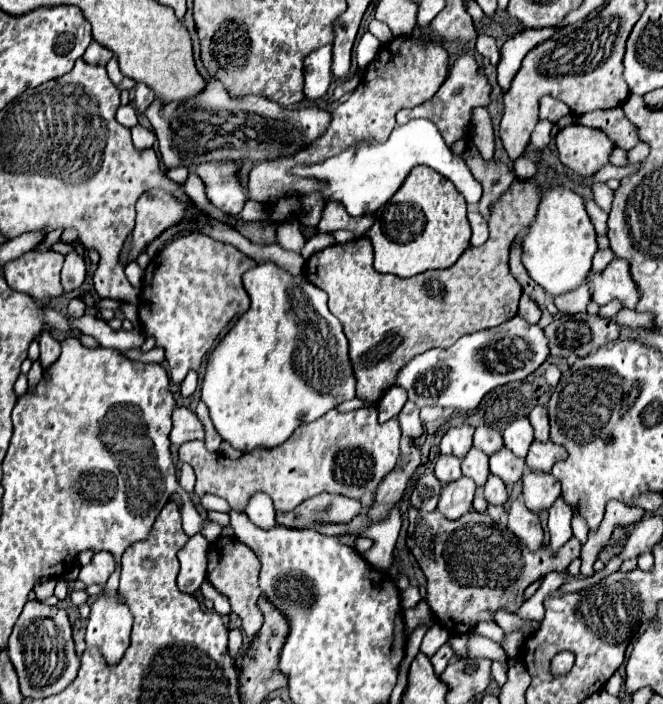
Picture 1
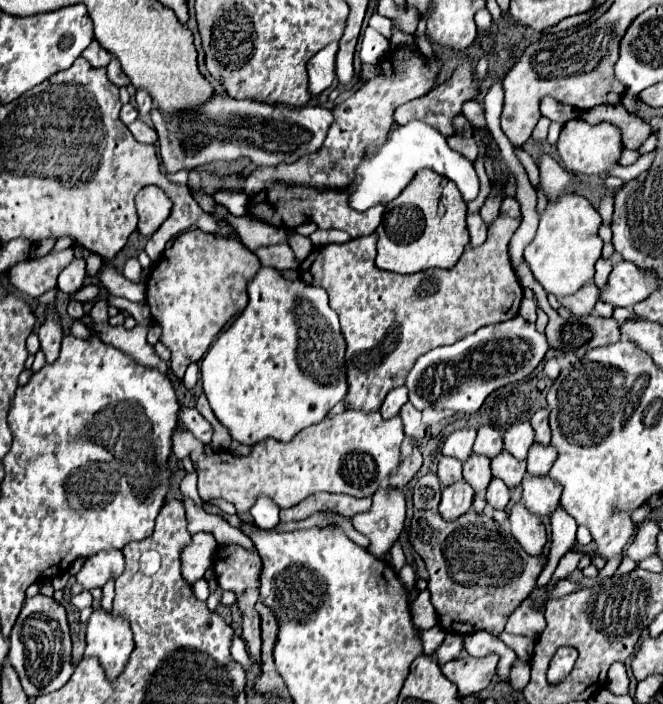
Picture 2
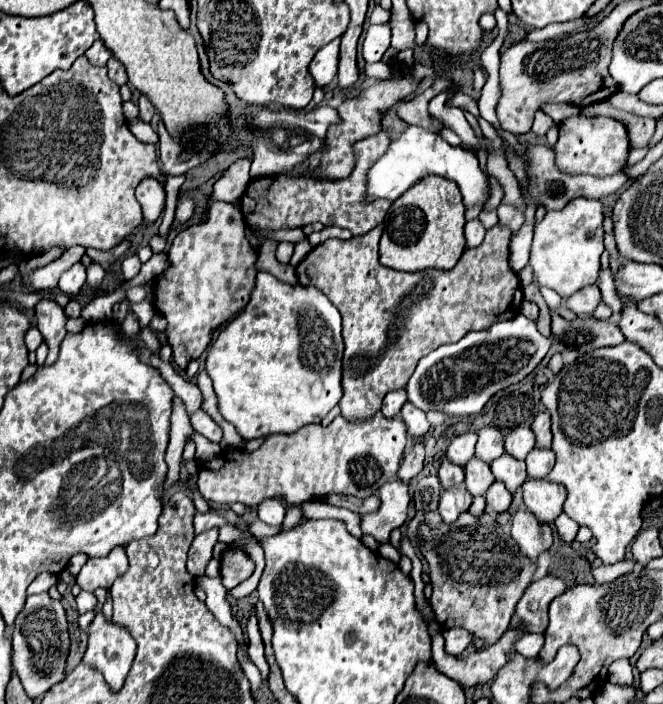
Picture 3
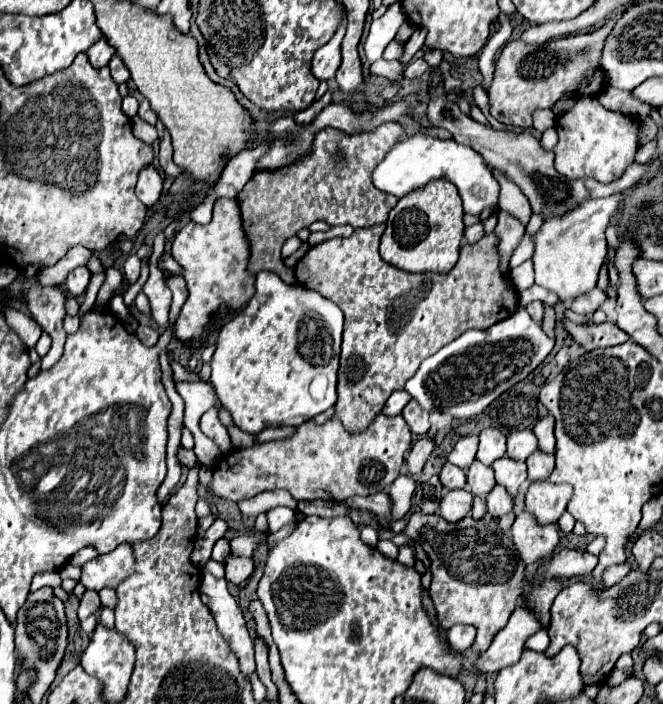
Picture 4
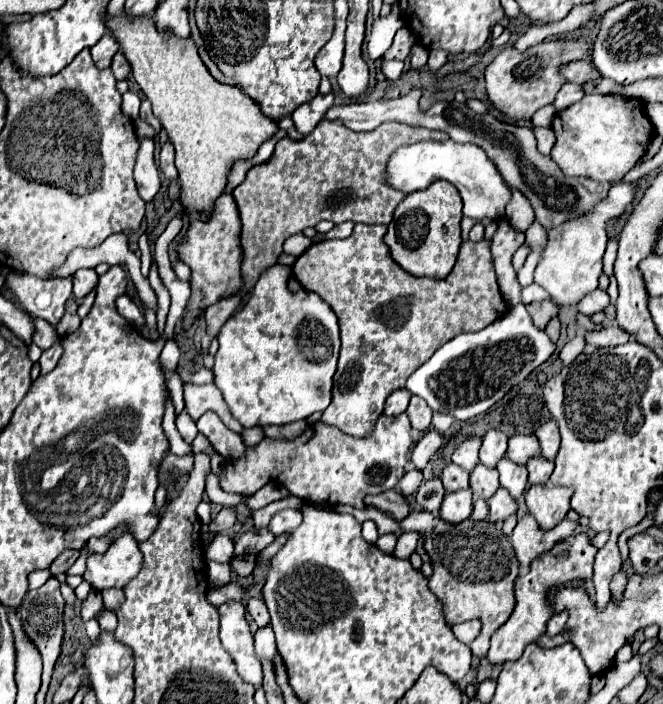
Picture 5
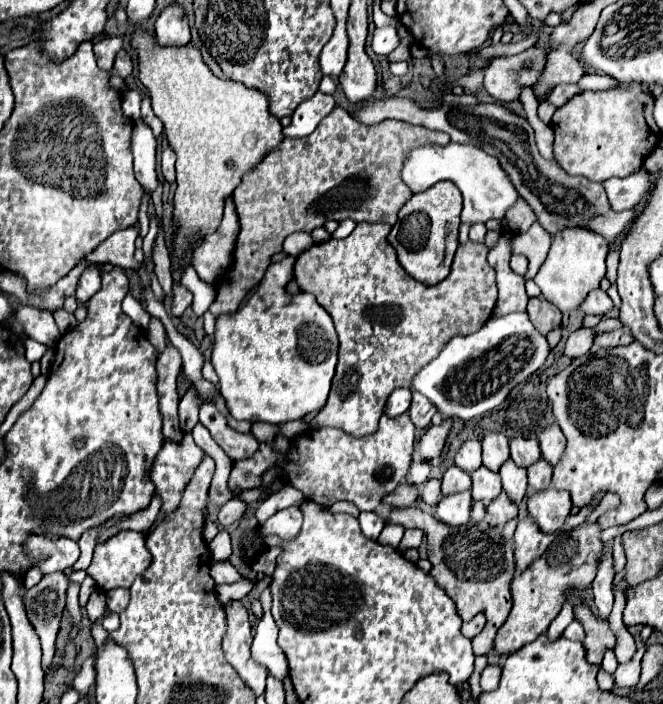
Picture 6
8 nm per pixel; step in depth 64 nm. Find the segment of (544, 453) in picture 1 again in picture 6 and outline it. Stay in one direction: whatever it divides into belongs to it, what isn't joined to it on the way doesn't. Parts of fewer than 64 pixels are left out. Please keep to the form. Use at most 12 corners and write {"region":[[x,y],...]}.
{"region":[[538,460],[528,468],[528,486],[540,492],[550,486],[552,466]]}

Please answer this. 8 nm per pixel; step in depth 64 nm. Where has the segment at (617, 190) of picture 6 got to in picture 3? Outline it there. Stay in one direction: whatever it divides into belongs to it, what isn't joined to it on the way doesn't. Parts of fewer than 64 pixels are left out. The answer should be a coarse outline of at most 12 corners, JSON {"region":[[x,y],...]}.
{"region":[[572,200],[534,228],[538,286],[562,298],[596,284],[600,200]]}

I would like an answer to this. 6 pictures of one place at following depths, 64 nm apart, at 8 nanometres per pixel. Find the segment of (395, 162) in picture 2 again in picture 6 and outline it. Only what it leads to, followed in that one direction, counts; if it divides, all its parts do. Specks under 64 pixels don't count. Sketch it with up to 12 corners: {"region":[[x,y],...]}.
{"region":[[450,142],[412,150],[412,192],[442,180],[464,196],[462,224],[504,218],[520,198],[482,148]]}

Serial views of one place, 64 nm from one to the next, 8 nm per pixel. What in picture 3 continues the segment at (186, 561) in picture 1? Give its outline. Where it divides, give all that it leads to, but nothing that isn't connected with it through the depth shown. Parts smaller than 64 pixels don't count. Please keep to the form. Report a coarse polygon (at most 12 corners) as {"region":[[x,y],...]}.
{"region":[[218,530],[194,538],[188,552],[188,570],[202,576],[212,558]]}

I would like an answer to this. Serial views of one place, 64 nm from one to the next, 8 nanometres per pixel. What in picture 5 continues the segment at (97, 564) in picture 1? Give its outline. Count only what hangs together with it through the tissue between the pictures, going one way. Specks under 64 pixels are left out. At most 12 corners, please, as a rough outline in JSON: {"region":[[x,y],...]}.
{"region":[[132,534],[90,554],[94,590],[124,588],[144,564]]}

